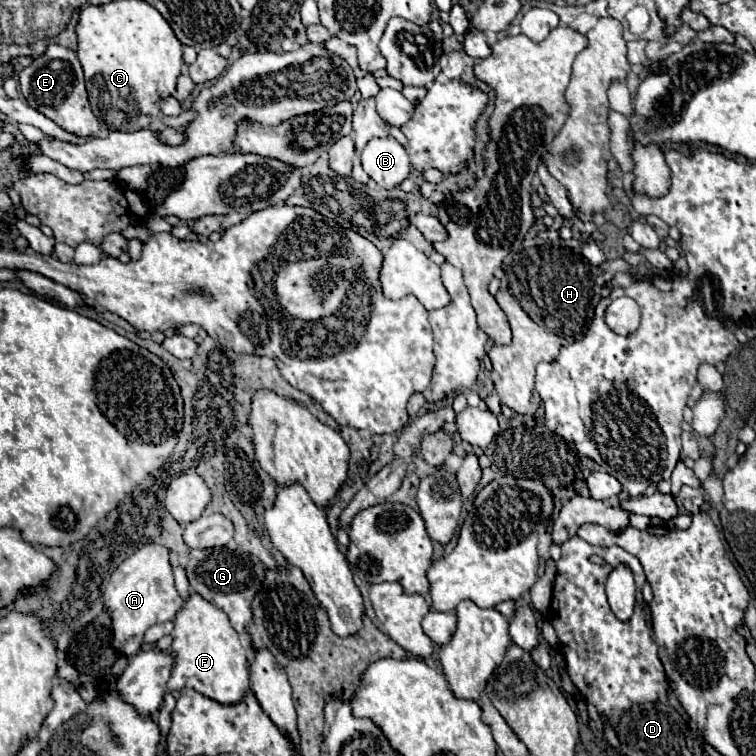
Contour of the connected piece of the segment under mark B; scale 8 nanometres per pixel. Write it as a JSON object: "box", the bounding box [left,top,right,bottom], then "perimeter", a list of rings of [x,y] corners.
{"box":[362,138,410,188],"perimeter":[[[374,138],[362,150],[362,168],[380,188],[396,188],[410,174],[410,158],[394,138]]]}

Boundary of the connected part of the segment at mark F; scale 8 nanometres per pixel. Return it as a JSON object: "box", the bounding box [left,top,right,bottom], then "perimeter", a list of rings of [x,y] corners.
{"box":[168,592,250,704],"perimeter":[[[190,592],[184,606],[176,614],[176,626],[170,636],[172,646],[168,652],[174,658],[172,676],[168,680],[170,692],[190,686],[220,704],[236,704],[244,698],[250,688],[246,650],[242,648],[236,630],[230,626],[228,616],[218,606],[200,594]]]}

